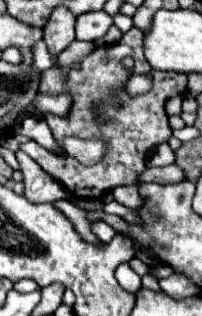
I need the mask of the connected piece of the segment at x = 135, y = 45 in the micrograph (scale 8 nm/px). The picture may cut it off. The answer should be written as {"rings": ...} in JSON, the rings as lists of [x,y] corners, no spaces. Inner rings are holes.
{"rings":[[[132,27],[128,33],[122,35],[118,45],[96,47],[88,57],[84,57],[82,69],[70,71],[68,81],[64,81],[60,77],[62,71],[58,65],[42,73],[40,91],[54,91],[54,93],[72,91],[72,95],[74,95],[72,111],[66,119],[56,119],[56,115],[44,117],[46,123],[50,125],[56,141],[62,143],[64,137],[72,135],[72,137],[80,137],[80,139],[94,139],[96,137],[96,139],[104,139],[108,143],[108,155],[94,167],[84,167],[74,157],[70,157],[66,153],[54,155],[54,153],[42,149],[40,145],[36,145],[32,141],[20,147],[50,177],[60,181],[60,185],[64,185],[76,197],[98,199],[106,191],[112,191],[118,185],[134,185],[134,179],[138,179],[138,175],[146,169],[146,159],[148,159],[150,149],[154,149],[156,145],[160,145],[172,137],[172,129],[168,125],[168,115],[164,111],[164,103],[168,97],[176,97],[176,95],[186,93],[186,75],[152,69],[150,63],[144,61],[142,39],[144,39],[144,33],[138,27]],[[122,57],[134,57],[134,69],[130,73],[126,73],[126,69],[122,67],[122,63],[120,63]],[[132,73],[150,75],[152,77],[152,89],[148,93],[142,93],[136,97],[128,95],[124,85]],[[112,89],[116,89],[120,99],[122,99],[120,109],[116,109],[112,105],[112,97],[110,97]]]}

